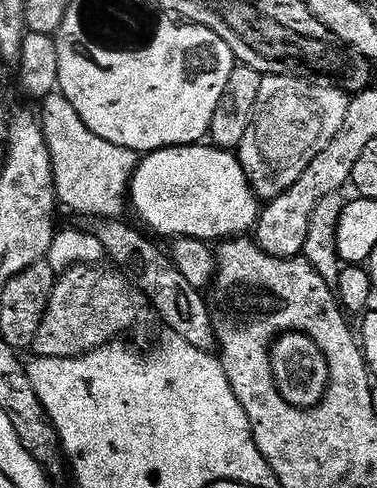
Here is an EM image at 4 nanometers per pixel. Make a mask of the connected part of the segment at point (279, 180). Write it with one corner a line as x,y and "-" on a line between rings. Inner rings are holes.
306,75
263,76
260,91
256,91
252,123
248,123
248,131
236,150
242,171
259,202
284,195
284,191
308,171
312,159
336,139
336,131
344,124
351,94
345,88
337,89
318,80
322,79
311,79

